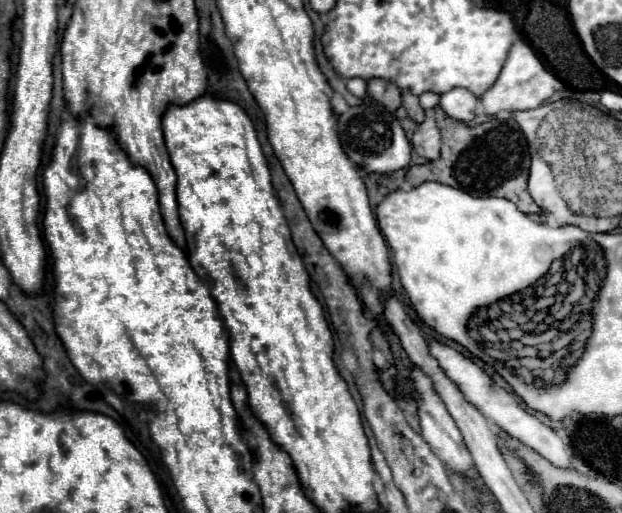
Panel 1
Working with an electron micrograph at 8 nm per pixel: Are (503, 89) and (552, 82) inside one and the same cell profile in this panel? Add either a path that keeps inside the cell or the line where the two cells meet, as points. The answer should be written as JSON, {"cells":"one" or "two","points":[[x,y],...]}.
{"cells":"one","points":[[522,91]]}

